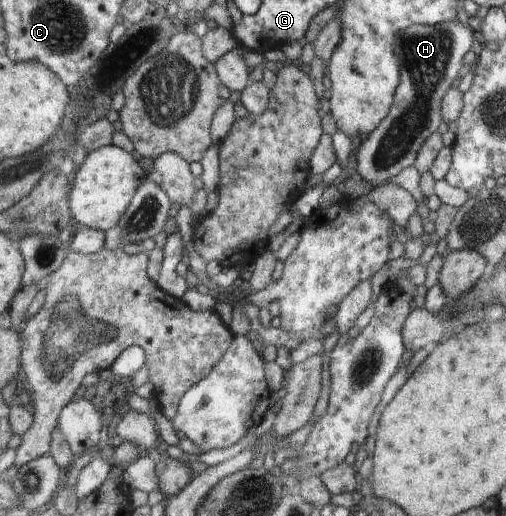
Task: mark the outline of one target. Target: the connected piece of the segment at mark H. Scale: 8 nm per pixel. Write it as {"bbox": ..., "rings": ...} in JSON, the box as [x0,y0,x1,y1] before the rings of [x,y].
{"bbox":[356,19,479,189],"rings":[[[466,19],[436,26],[409,25],[394,37],[394,55],[398,59],[400,79],[395,89],[392,107],[376,131],[358,147],[356,161],[357,179],[362,179],[371,189],[384,185],[408,167],[412,167],[422,149],[422,144],[432,133],[446,125],[442,117],[442,101],[454,89],[454,81],[466,69],[466,57],[474,53],[479,27]]]}

